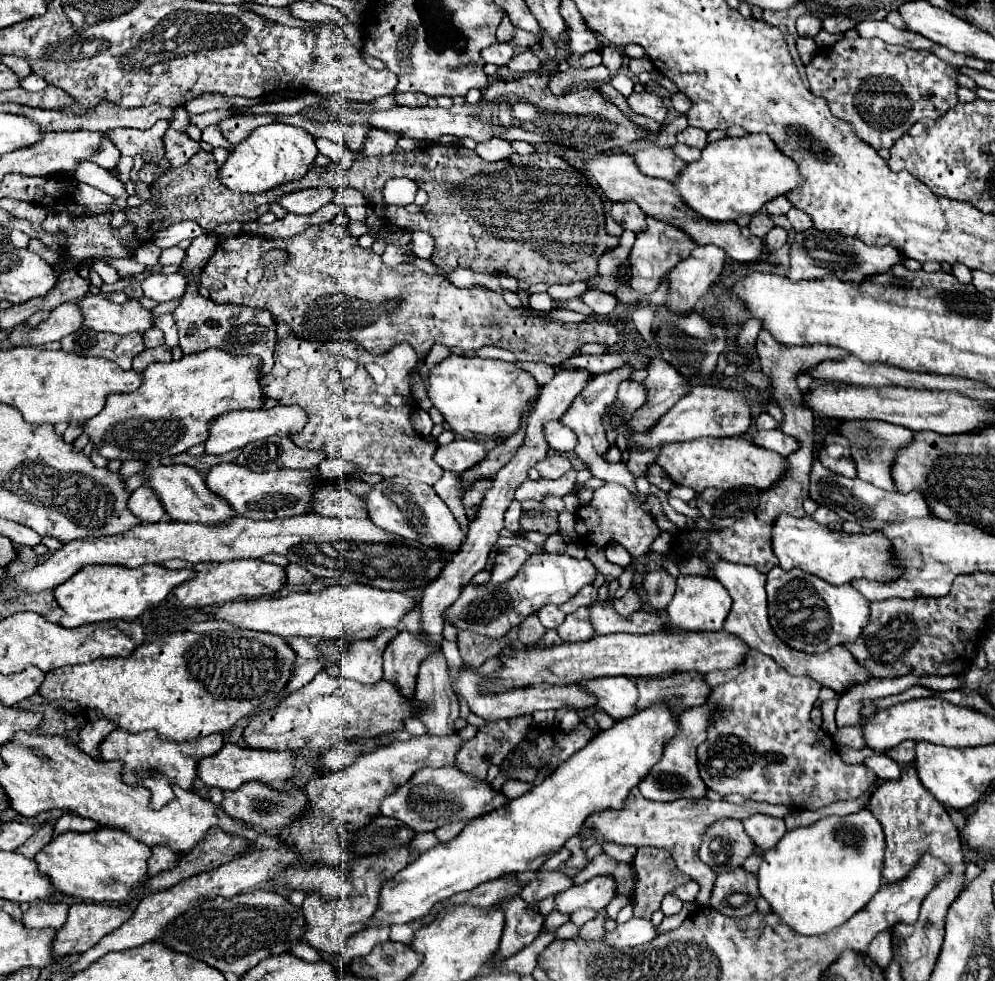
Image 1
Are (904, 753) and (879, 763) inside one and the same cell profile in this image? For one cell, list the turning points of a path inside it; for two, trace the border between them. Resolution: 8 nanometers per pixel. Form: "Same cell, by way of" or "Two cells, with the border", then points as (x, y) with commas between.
Two cells, with the border (886, 754), (889, 755), (892, 759), (894, 759), (894, 761), (897, 761), (901, 766)

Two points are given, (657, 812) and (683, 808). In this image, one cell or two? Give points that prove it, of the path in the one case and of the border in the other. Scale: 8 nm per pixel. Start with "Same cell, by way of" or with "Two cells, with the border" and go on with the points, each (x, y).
Same cell, by way of (673, 815)

